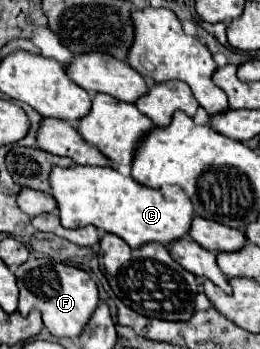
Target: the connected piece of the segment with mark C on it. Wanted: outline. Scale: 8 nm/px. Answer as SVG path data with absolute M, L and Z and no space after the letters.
M53 167L49 175L51 195L57 201L57 211L63 227L77 229L95 225L107 233L113 233L127 241L129 247L143 243L163 243L181 239L187 235L193 219L191 199L181 187L145 187L133 177L123 177L113 167Z

